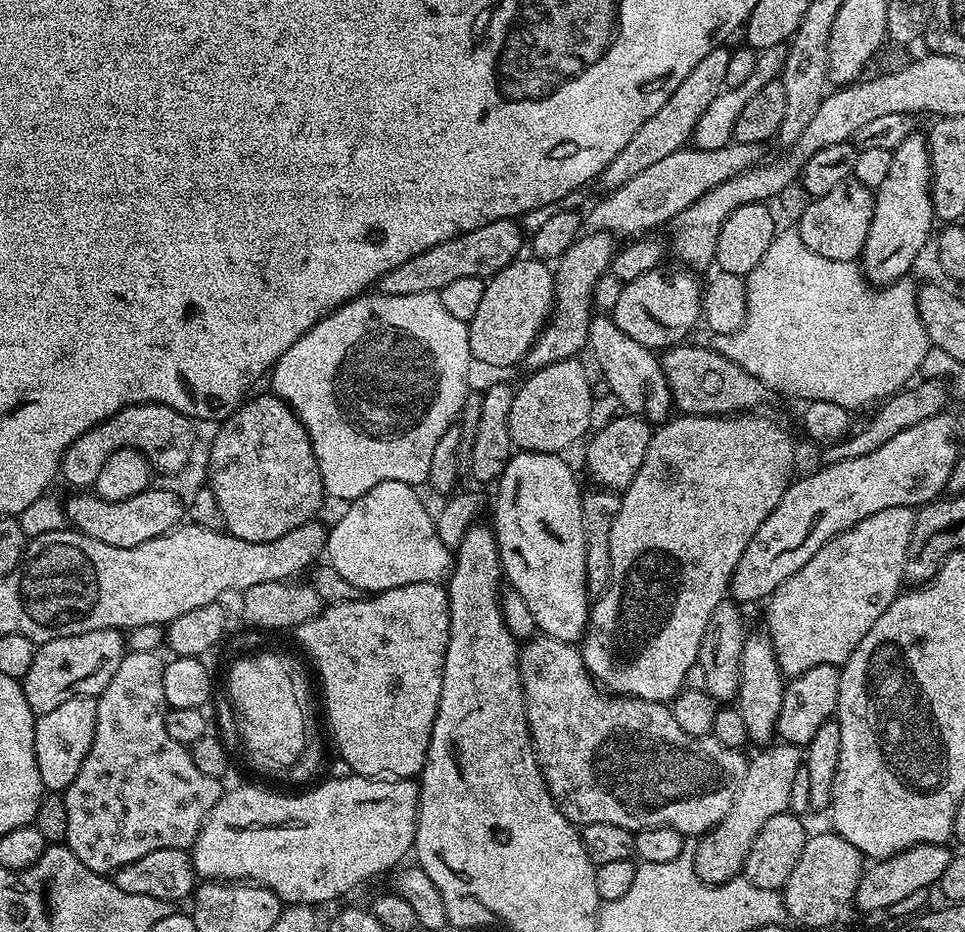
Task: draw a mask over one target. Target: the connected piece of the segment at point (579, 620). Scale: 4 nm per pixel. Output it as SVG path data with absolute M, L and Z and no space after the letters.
M513 451L512 456L506 462L498 481L500 489L496 492L496 509L492 512L491 527L496 533L496 548L500 552L500 566L502 576L505 581L510 583L511 591L522 594L522 602L526 602L530 614L534 614L534 622L537 629L543 635L550 638L558 638L567 644L576 644L583 641L584 632L588 628L588 614L590 611L590 597L588 595L588 579L586 578L586 534L584 533L584 523L582 522L582 487L576 481L576 476L572 473L570 465L564 461L563 455L554 452L522 452Z

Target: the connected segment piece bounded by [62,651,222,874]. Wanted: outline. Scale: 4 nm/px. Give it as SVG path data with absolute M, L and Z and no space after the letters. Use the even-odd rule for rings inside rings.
M125 651L118 670L114 670L114 678L110 678L106 690L102 690L96 700L94 742L82 762L82 770L78 770L74 782L70 782L70 786L65 788L62 793L66 802L66 846L72 851L74 858L78 858L78 862L82 862L82 866L86 866L92 872L115 874L122 866L126 866L130 862L138 862L138 858L143 858L145 854L150 854L154 850L191 849L193 842L196 841L196 836L200 833L201 826L204 825L205 818L222 795L221 781L217 777L202 774L202 770L198 770L198 766L194 766L191 751L185 745L174 742L174 738L170 738L170 734L166 730L166 722L164 721L166 705L162 694L162 674L164 673L165 661L160 660L160 658L162 658L160 652L138 654L137 652Z

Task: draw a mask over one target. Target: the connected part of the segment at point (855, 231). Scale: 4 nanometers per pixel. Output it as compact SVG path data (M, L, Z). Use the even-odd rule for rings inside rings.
M851 178L838 182L830 194L809 199L806 214L802 214L798 225L802 242L814 254L822 254L822 258L856 260L863 253L866 236L870 234L875 201L873 189L862 186L862 182Z

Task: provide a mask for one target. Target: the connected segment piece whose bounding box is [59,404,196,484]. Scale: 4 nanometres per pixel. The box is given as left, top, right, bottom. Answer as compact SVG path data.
M128 404L108 420L86 430L86 434L82 434L70 445L60 463L59 475L62 480L64 476L66 483L72 484L76 480L76 456L80 456L80 464L88 474L95 474L106 462L106 458L114 454L114 450L123 448L137 448L157 473L180 472L187 466L192 456L192 447L196 444L196 432L192 427L194 424L189 417L170 406Z

